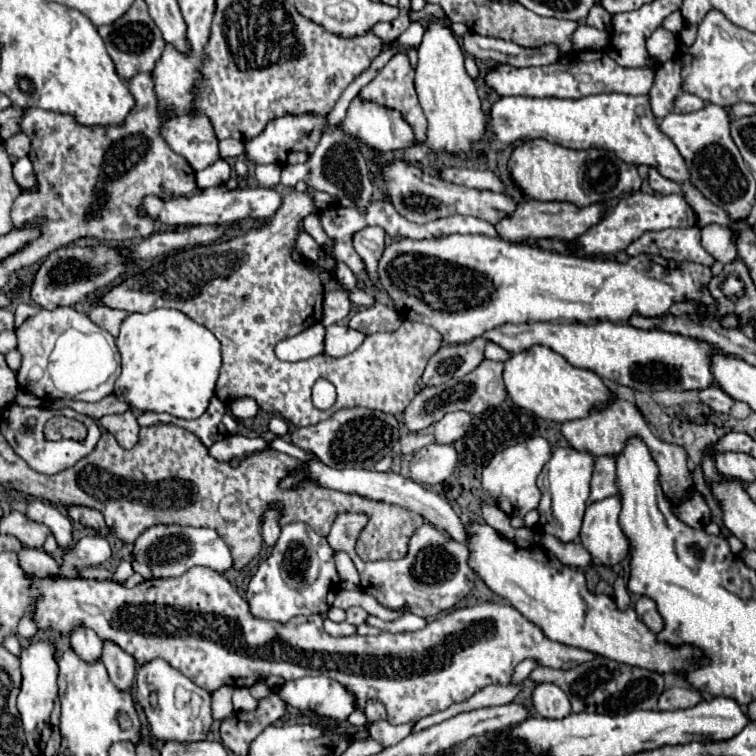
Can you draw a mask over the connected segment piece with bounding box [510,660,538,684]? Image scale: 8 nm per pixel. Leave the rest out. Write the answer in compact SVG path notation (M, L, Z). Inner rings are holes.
M524 660L524 662L520 662L520 664L516 666L516 670L514 670L514 674L512 674L510 684L522 684L522 682L528 678L528 674L530 674L536 666L538 666L538 664L532 664L532 660Z

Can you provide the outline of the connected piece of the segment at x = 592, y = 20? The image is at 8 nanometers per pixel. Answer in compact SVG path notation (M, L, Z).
M596 4L592 10L590 10L590 14L588 14L588 18L586 18L586 24L588 26L594 26L594 28L598 28L598 30L610 30L612 32L612 14L608 14L600 4Z

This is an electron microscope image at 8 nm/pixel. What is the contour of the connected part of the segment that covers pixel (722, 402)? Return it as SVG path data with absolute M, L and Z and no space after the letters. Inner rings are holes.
M712 386L712 388L706 388L706 390L700 390L700 400L710 406L712 410L716 412L724 412L728 414L732 410L732 404L734 404L734 398L730 398L722 388L718 386Z

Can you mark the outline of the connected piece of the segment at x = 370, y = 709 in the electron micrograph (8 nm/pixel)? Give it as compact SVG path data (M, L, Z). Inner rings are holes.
M368 700L366 702L366 708L364 708L366 716L370 722L376 722L376 720L386 720L386 708L382 702L378 700Z

